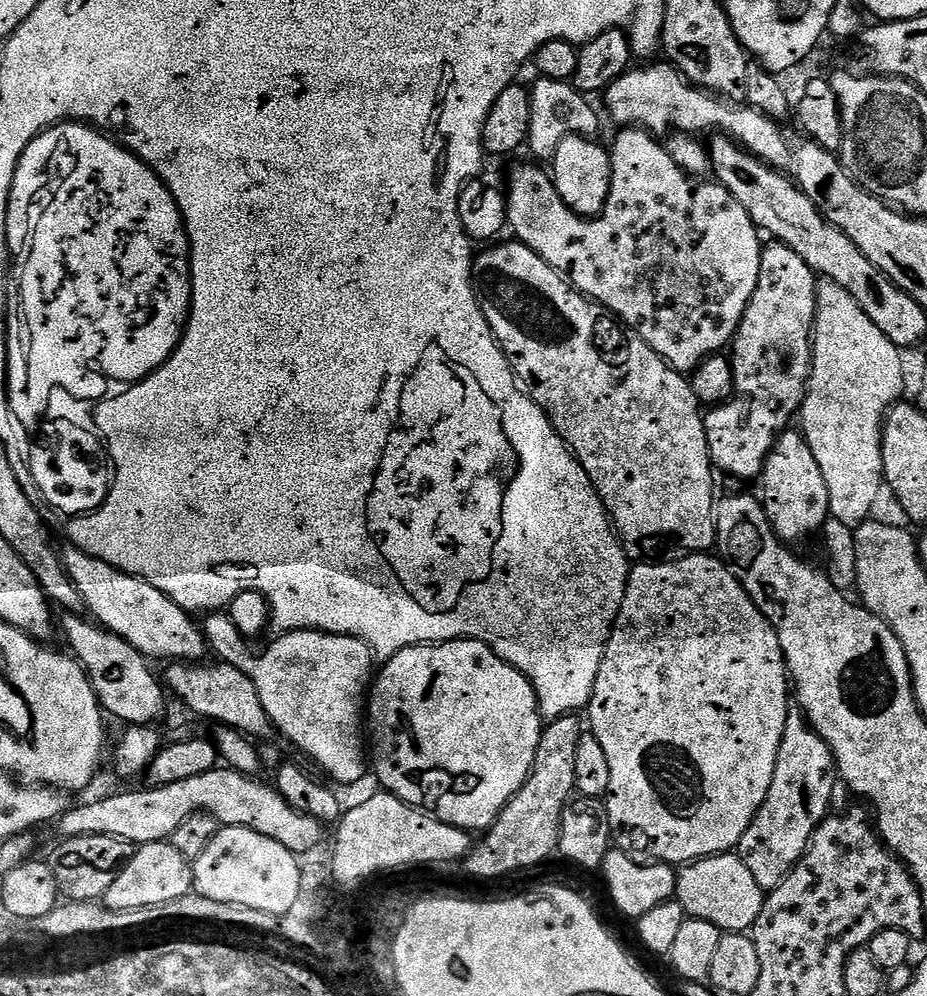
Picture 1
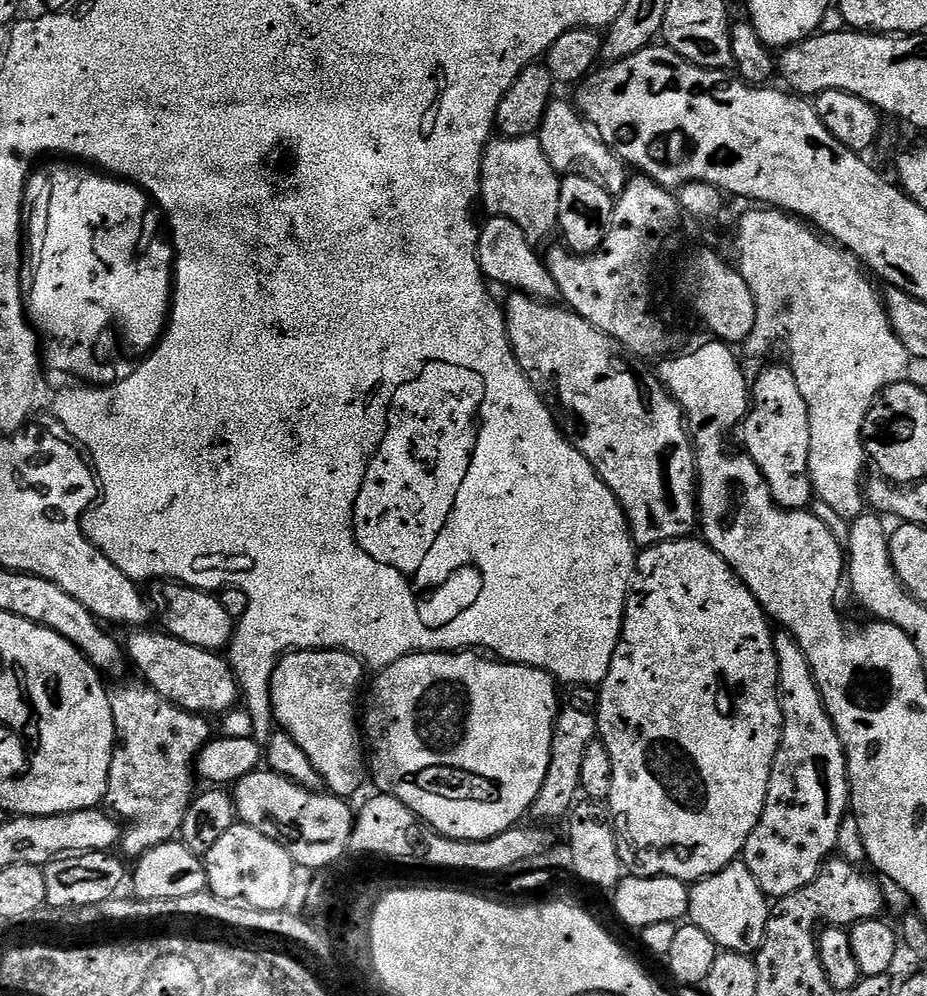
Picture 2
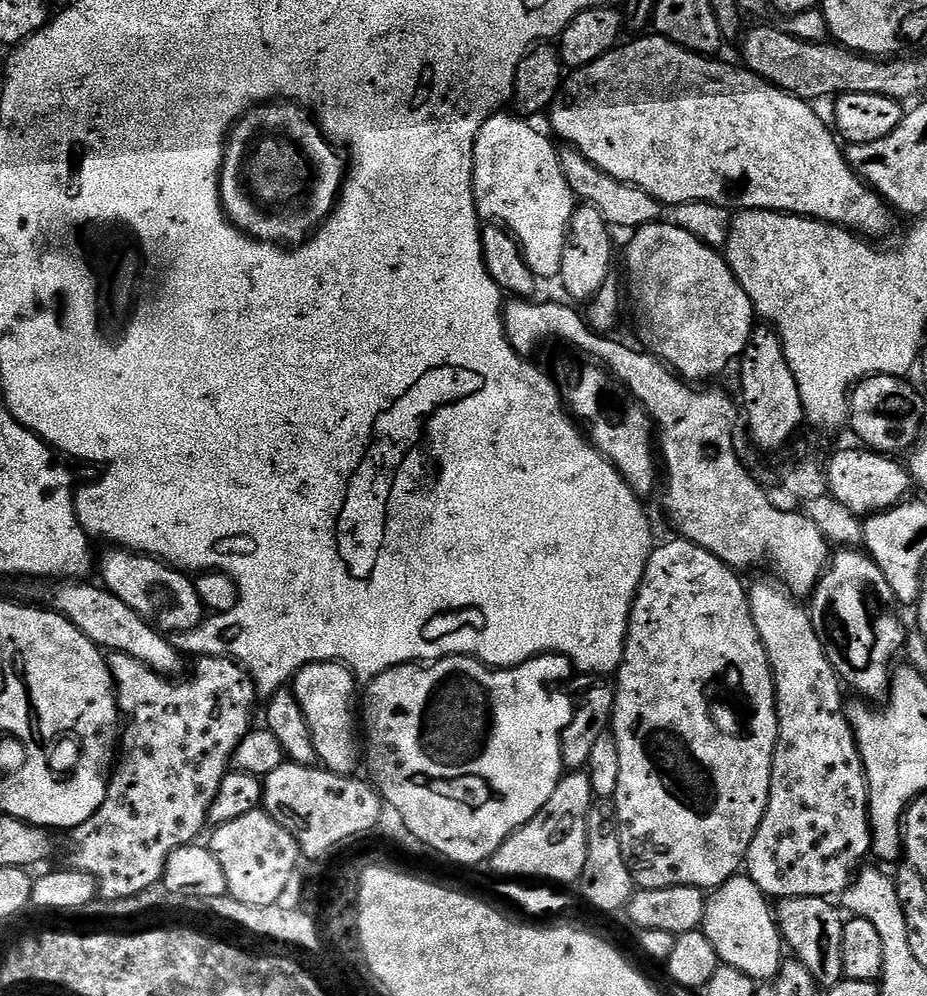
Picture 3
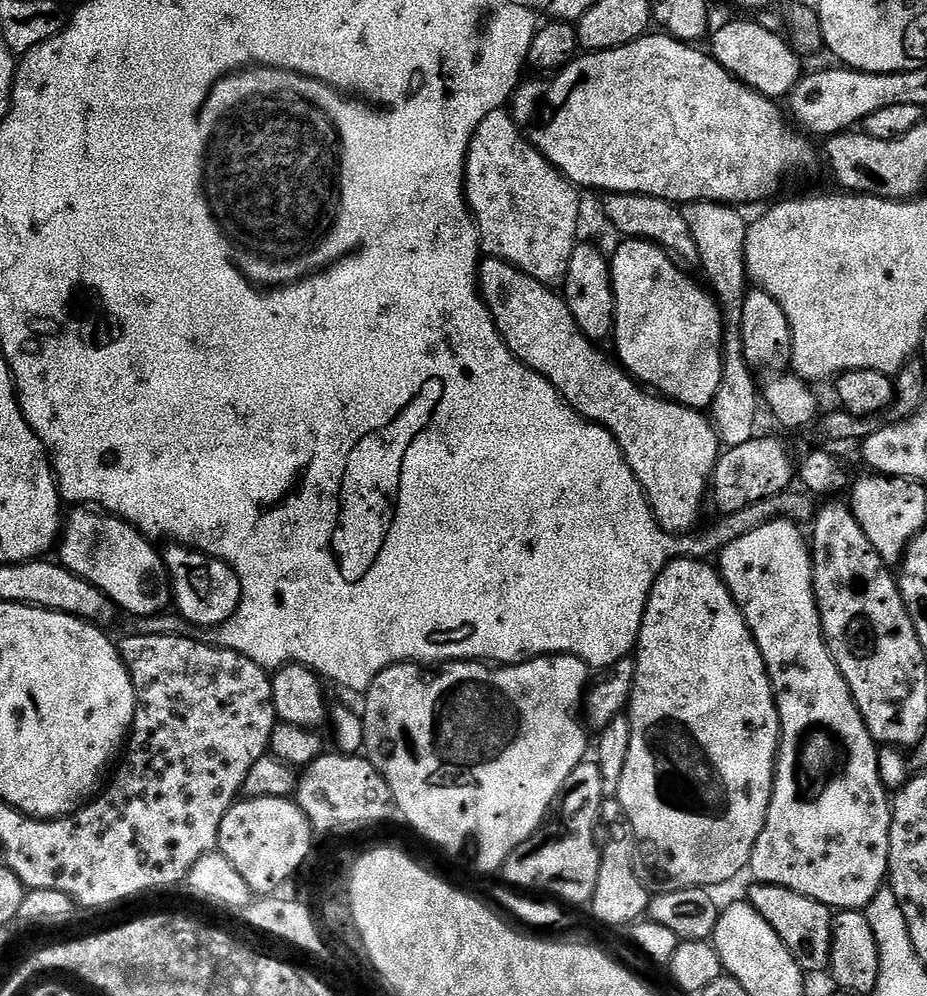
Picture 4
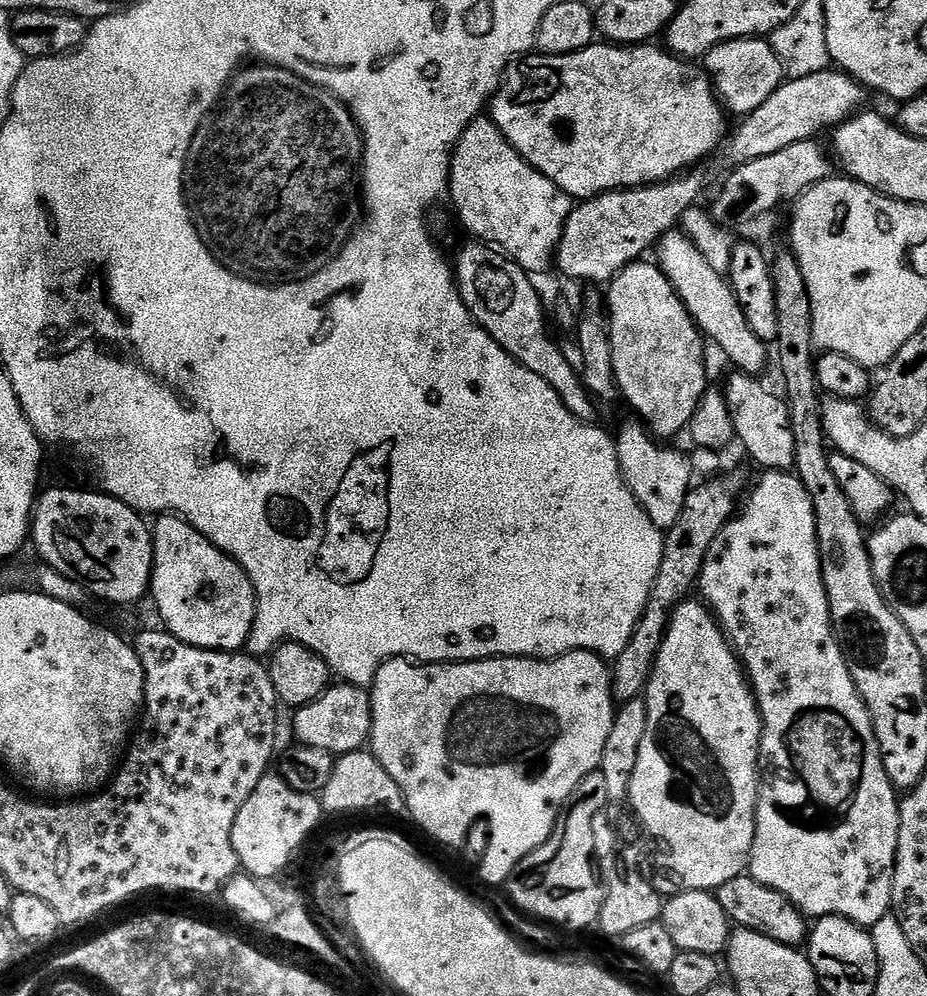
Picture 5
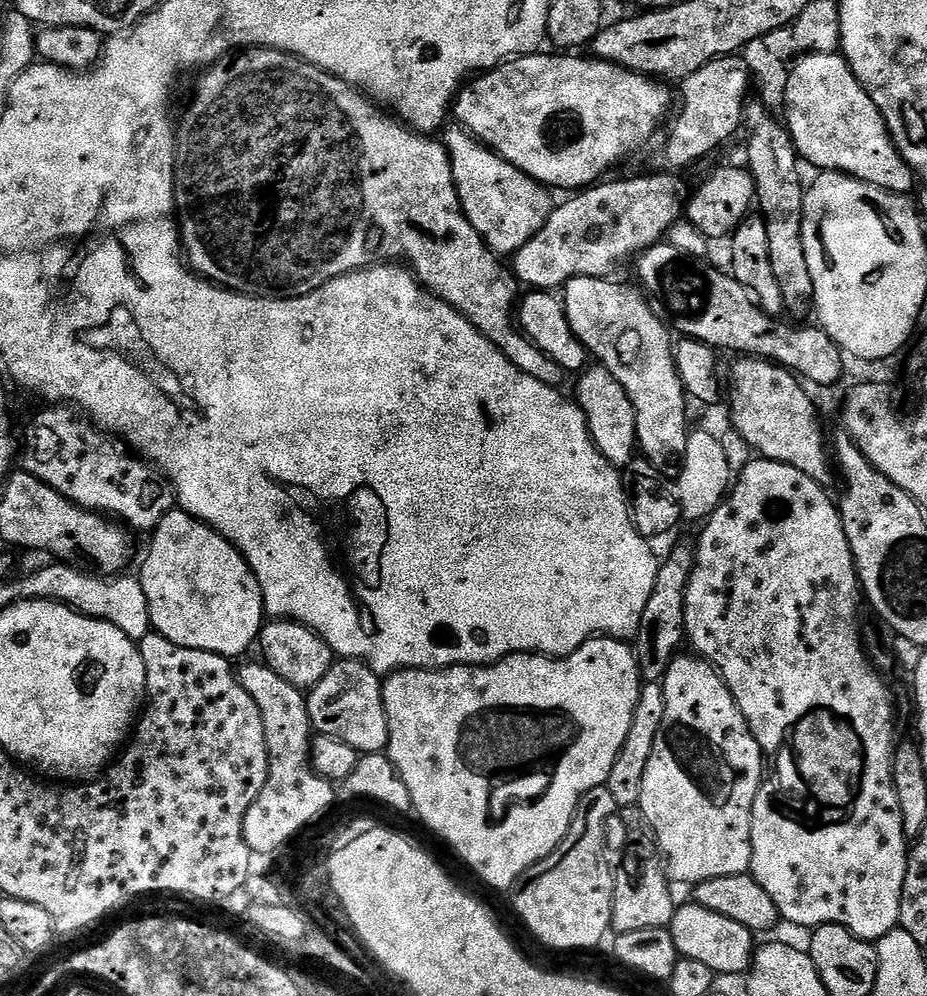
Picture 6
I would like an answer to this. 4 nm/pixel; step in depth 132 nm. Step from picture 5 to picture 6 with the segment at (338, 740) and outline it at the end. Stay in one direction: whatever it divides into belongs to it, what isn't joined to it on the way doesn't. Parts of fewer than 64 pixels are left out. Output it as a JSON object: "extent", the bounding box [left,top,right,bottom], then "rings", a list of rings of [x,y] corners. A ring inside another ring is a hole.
{"extent":[308,659,388,754],"rings":[[[337,659],[332,669],[308,693],[308,713],[319,735],[333,736],[361,754],[384,752],[388,746],[388,719],[381,677],[361,660]]]}

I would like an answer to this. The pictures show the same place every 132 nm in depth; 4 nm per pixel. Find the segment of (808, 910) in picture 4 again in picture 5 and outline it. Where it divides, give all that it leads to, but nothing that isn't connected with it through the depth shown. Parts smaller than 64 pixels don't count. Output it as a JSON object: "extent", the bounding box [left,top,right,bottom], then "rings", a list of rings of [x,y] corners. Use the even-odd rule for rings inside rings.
{"extent":[714,874,810,946],"rings":[[[751,874],[730,878],[726,886],[715,889],[714,895],[736,928],[749,928],[766,938],[774,938],[774,942],[789,946],[803,945],[808,939],[810,924],[804,913],[792,905],[790,898],[770,886],[762,886],[762,882],[755,880]]]}

